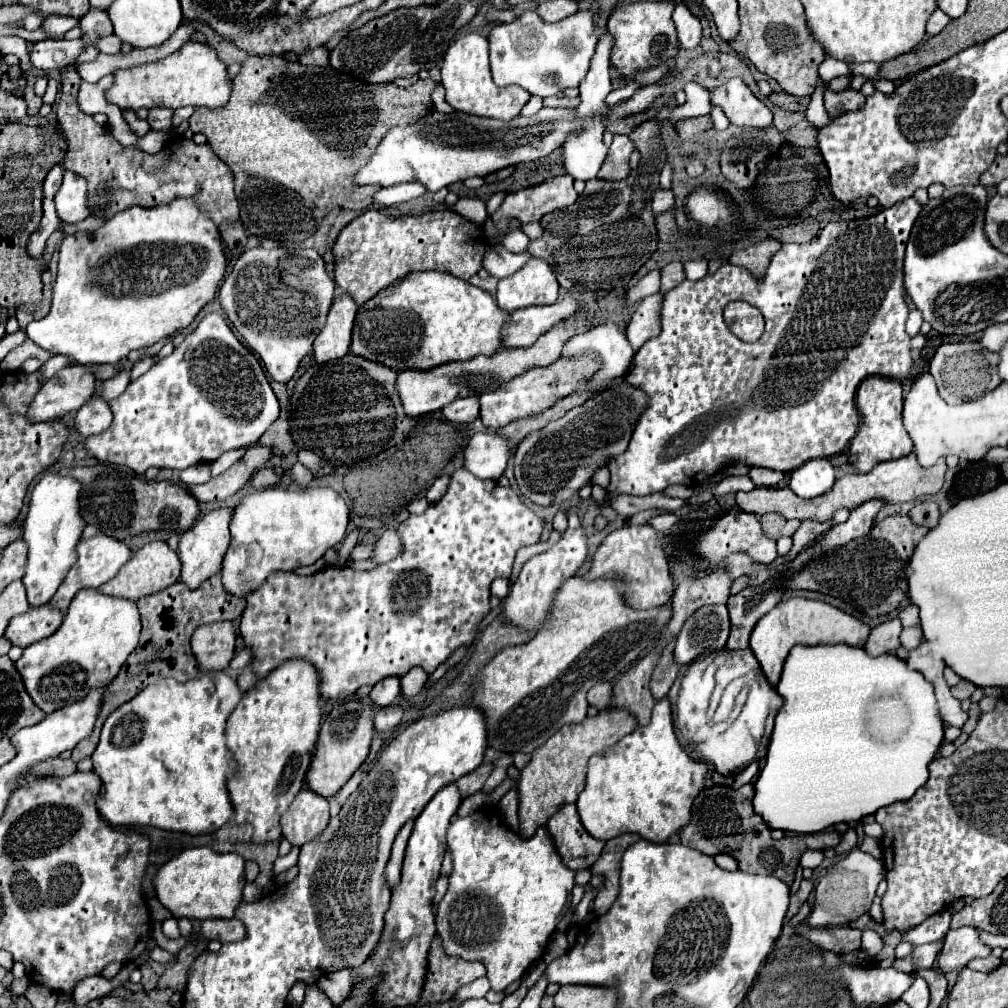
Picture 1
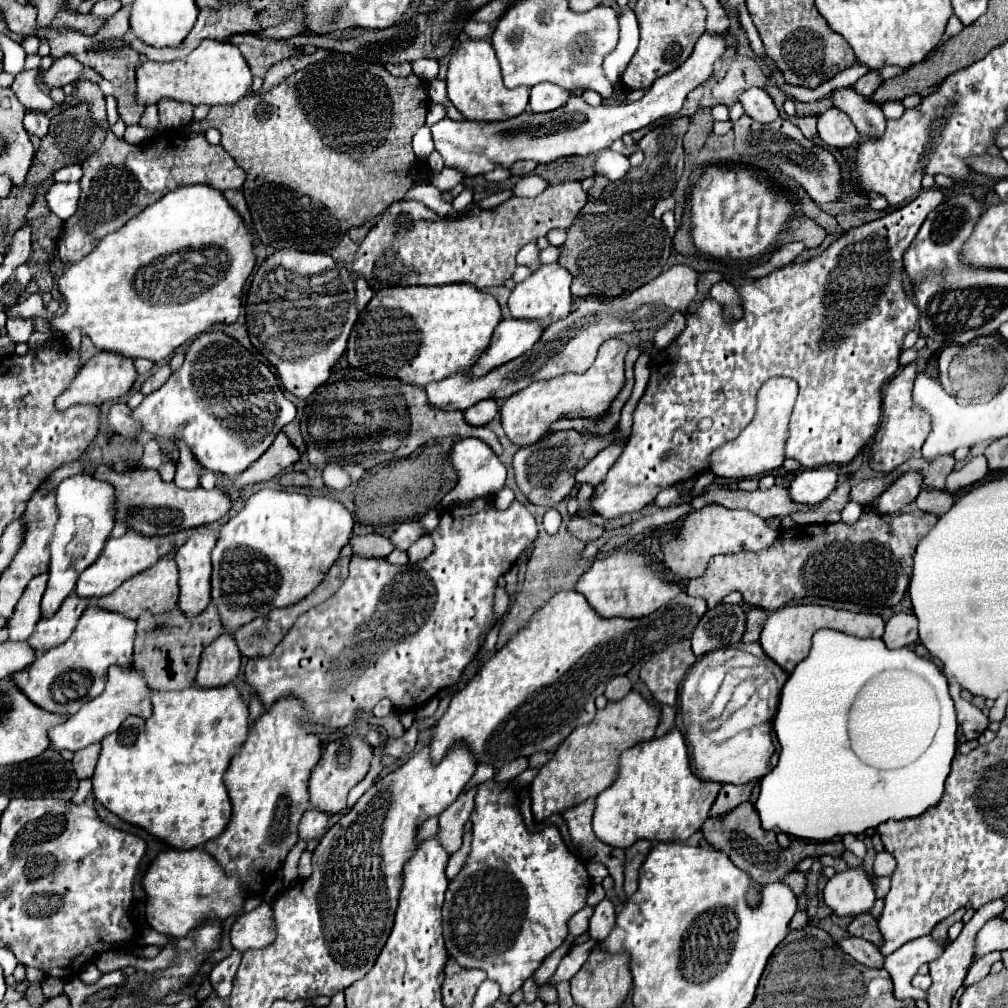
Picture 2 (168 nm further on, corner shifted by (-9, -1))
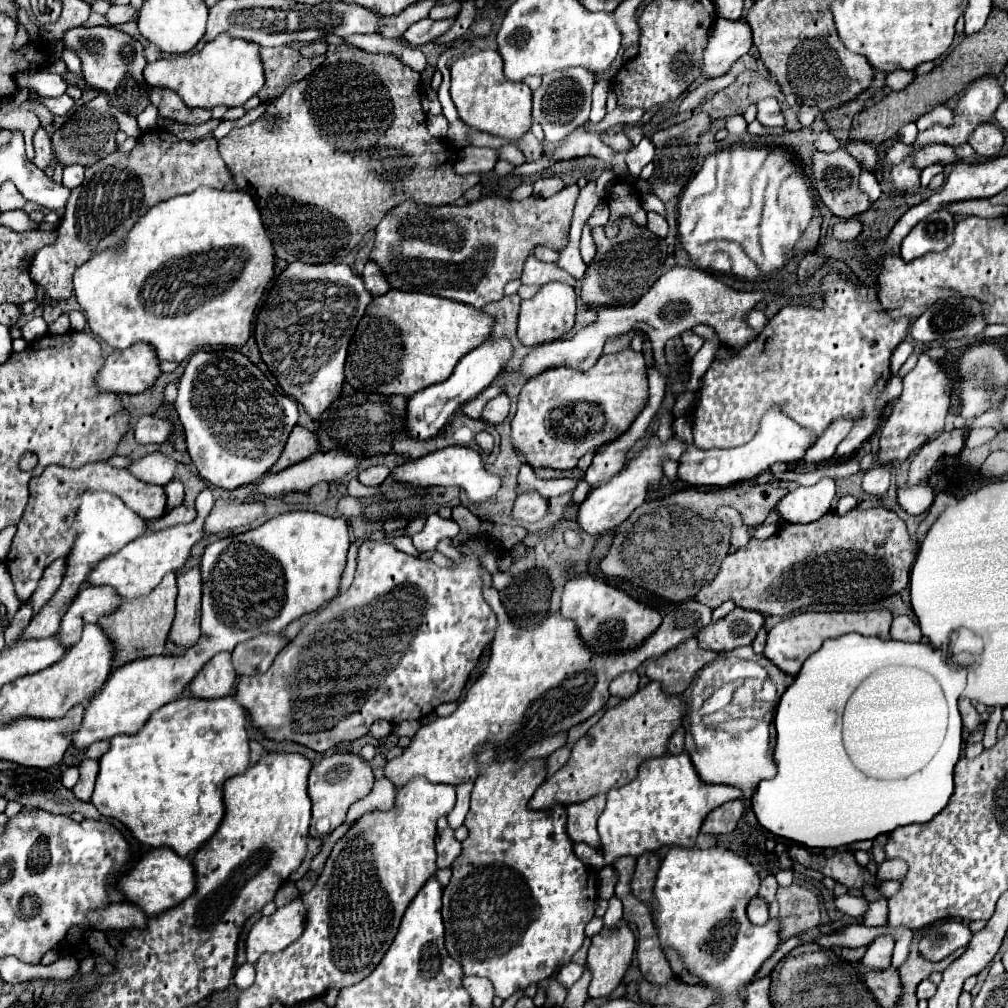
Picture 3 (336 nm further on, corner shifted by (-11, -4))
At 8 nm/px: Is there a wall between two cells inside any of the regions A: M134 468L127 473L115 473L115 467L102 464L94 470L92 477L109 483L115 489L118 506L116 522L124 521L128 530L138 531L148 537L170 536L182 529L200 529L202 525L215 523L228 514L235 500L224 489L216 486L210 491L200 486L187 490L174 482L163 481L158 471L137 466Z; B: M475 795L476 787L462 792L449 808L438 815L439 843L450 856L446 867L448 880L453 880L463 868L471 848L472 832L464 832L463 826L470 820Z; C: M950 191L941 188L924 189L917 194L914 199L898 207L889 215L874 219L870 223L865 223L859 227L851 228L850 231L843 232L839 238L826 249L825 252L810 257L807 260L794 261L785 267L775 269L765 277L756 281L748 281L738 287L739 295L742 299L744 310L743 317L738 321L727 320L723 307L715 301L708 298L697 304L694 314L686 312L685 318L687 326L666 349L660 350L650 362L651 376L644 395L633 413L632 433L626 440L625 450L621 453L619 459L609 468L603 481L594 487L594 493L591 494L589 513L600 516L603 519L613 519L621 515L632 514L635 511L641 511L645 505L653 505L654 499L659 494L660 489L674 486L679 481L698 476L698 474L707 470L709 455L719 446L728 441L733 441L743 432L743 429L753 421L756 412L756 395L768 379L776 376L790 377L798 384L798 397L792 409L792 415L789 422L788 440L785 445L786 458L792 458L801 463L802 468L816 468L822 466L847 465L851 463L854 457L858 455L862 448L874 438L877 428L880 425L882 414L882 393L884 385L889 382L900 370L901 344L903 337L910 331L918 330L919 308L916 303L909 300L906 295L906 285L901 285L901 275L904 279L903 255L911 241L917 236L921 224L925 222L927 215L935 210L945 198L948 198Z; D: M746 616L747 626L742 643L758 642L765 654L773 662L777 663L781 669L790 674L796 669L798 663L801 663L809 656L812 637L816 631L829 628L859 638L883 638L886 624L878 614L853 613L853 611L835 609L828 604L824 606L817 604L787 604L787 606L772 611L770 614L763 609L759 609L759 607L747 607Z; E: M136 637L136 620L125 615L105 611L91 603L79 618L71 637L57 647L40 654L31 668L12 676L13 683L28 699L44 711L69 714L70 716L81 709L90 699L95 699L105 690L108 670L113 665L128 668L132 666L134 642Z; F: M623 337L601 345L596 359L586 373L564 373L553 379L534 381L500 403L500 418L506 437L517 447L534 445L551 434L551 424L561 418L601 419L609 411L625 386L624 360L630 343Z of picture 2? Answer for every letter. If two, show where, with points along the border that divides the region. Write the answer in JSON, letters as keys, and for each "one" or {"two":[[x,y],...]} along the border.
{"A":"one","B":{"two":[[464,832],[459,848],[450,856]]},"C":"one","D":{"two":[[768,614],[759,633],[758,642]]},"E":"one","F":"one"}

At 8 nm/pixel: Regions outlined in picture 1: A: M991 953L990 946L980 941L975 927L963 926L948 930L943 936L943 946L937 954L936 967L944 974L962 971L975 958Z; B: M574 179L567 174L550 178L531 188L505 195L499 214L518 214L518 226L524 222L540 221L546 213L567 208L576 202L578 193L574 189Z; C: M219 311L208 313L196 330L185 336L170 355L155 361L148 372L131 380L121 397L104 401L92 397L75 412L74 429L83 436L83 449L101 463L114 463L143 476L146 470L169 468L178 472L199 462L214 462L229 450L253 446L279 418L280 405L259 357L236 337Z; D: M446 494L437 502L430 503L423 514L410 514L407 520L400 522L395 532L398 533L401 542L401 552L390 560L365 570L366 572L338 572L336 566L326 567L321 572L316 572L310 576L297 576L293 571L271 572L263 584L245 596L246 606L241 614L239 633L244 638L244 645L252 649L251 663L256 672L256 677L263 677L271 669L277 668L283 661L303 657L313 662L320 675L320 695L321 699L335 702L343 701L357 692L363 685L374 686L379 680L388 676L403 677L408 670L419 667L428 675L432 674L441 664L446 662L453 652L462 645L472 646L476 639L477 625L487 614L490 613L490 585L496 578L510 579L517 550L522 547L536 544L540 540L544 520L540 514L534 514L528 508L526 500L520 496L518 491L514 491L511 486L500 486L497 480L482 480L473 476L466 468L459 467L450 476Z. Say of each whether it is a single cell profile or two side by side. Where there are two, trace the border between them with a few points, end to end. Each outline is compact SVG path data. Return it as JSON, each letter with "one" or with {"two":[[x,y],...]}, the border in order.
{"A":"one","B":"one","C":{"two":[[108,402],[107,406],[112,415],[109,426],[99,433],[88,435],[85,438]]},"D":"one"}

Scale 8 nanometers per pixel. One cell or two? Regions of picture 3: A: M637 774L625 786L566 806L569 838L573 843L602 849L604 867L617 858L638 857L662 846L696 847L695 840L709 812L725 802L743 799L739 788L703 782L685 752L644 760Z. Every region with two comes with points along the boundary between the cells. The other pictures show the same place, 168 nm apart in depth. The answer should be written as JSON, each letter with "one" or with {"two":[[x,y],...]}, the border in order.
{"A":{"two":[[606,794],[605,805],[597,819],[597,831],[602,848]]}}

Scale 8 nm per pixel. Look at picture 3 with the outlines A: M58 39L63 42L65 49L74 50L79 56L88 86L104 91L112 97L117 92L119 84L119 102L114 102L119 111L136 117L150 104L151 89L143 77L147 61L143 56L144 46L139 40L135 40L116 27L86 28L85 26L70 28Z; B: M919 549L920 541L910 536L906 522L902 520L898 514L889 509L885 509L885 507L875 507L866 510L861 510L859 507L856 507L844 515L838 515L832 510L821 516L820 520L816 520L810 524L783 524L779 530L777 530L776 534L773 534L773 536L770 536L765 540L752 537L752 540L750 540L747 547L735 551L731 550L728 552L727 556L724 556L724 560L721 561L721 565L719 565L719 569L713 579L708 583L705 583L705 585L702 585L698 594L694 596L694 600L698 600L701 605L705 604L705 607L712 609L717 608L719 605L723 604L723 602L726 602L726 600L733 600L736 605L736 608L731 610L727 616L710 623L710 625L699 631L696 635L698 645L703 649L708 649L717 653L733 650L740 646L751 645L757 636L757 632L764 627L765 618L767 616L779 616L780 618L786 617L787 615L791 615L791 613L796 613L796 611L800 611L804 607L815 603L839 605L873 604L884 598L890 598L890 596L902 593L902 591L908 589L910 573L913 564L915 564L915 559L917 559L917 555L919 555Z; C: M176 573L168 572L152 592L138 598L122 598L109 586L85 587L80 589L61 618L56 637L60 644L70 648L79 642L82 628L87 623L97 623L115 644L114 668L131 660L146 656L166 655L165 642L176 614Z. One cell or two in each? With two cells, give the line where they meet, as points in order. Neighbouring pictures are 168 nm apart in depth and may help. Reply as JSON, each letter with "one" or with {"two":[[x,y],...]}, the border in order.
{"A":"one","B":{"two":[[736,607],[753,609],[765,617]]},"C":{"two":[[122,598],[113,611],[101,616],[97,622]]}}

